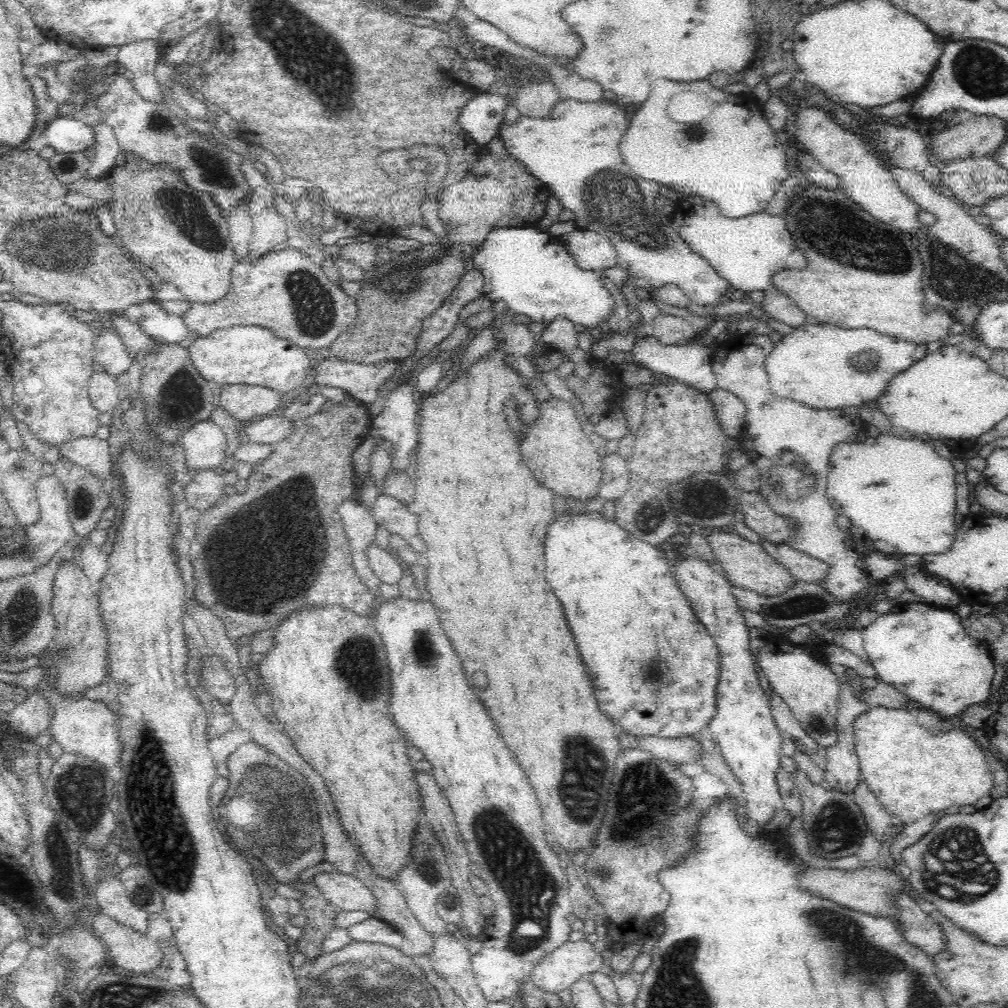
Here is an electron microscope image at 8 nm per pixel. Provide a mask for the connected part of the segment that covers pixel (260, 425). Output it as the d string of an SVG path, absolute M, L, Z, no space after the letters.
M282 415L262 417L244 424L240 434L245 441L258 444L274 444L284 437L291 435L292 422Z

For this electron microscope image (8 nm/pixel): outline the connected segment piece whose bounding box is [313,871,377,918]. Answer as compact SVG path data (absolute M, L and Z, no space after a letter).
M338 871L320 872L313 877L313 883L338 911L364 910L377 918L375 898L358 877Z

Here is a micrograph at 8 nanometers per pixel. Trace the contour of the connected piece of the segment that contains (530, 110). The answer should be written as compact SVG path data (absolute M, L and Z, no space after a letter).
M548 80L528 82L517 88L514 104L519 113L528 118L546 118L552 114L556 102L561 101L560 93Z

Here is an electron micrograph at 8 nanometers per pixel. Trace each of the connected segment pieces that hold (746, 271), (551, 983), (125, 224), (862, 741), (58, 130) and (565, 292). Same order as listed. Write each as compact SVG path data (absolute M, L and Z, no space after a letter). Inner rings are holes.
M692 196L692 200L684 198L678 202L672 214L672 224L668 225L688 243L688 247L694 253L706 259L730 286L746 293L765 291L772 287L772 276L776 272L788 268L795 270L808 268L806 257L792 242L784 218L780 216L768 216L764 212L758 212L754 216L730 220L720 214L716 204L700 196ZM676 214L680 214L678 224L676 224Z
M584 939L568 940L539 961L536 968L532 970L530 979L542 991L559 993L561 990L569 989L578 979L587 978L596 971L603 971L604 963L602 962L604 962L602 954L594 951L592 943Z
M121 150L120 154L116 157L116 160L106 173L101 176L106 183L110 183L112 191L114 194L110 198L106 198L102 202L105 206L110 209L112 213L112 219L114 219L114 227L116 227L115 239L123 248L127 254L132 254L134 258L137 259L137 263L142 268L151 268L158 275L158 279L161 279L164 283L171 283L178 288L178 291L186 296L186 299L190 303L197 304L215 304L217 301L223 300L228 293L231 292L231 273L234 269L236 262L236 252L234 252L234 247L229 239L229 230L227 218L222 216L221 208L218 208L217 204L214 204L213 198L206 194L205 192L200 192L199 190L192 190L181 178L177 175L177 172L174 172L164 164L162 168L157 166L152 166L149 162L142 160L139 156L128 152L127 150Z
M877 706L859 714L853 722L859 769L866 785L890 816L898 816L907 825L954 804L974 804L994 786L986 756L968 732L956 728L934 738L916 724L912 714L906 708Z
M57 116L46 128L48 146L55 148L58 154L82 153L96 144L96 133L92 125L74 119L73 116Z
M498 227L492 229L486 237L486 240L481 244L481 248L476 254L473 255L473 266L476 270L480 270L484 276L483 294L489 297L493 302L498 299L502 299L508 305L508 310L513 310L516 314L524 314L528 316L534 322L552 322L556 316L563 316L568 320L571 320L574 324L582 324L597 333L598 325L602 322L606 322L610 318L610 314L615 310L615 299L612 293L610 293L603 284L602 276L599 272L588 271L587 269L580 269L573 260L572 255L562 246L562 243L556 236L553 236L548 231L540 232L535 228L504 228Z

